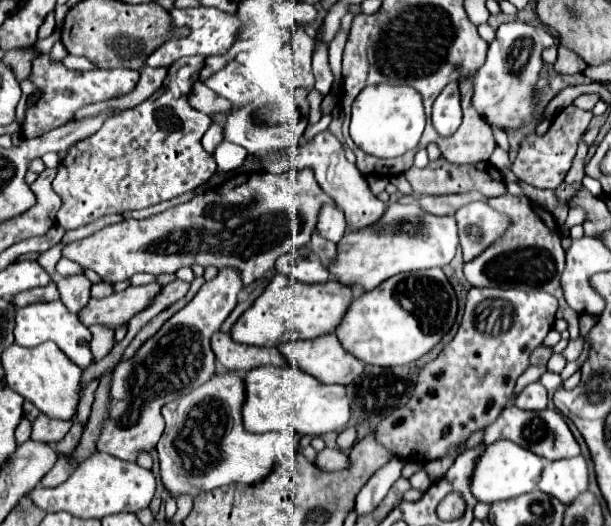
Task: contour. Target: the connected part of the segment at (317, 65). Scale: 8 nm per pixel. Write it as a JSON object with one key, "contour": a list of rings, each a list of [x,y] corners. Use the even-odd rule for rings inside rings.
{"contour":[[[320,44],[318,50],[314,52],[312,56],[312,70],[314,70],[314,78],[316,78],[316,84],[314,88],[326,96],[330,92],[330,86],[332,86],[332,72],[330,72],[330,66],[328,66],[328,52],[326,52],[326,46],[328,44]]]}

